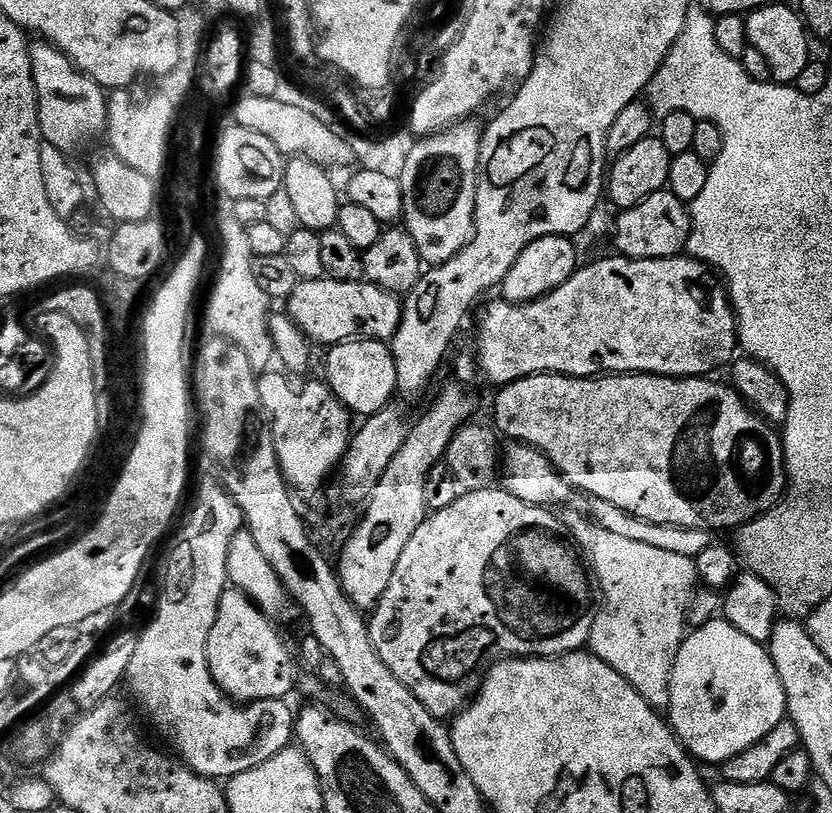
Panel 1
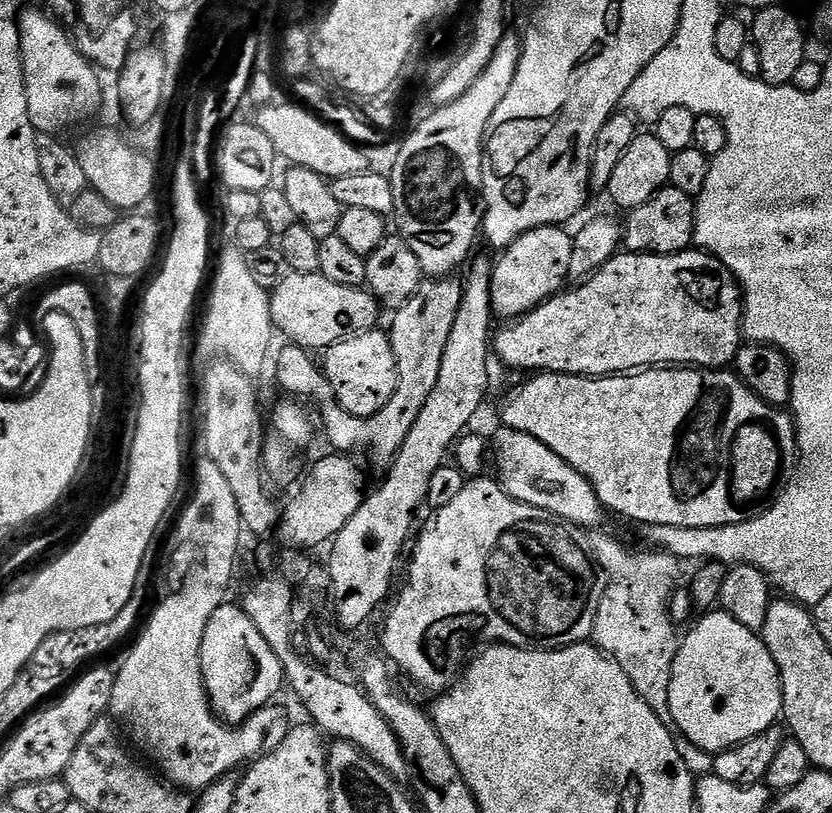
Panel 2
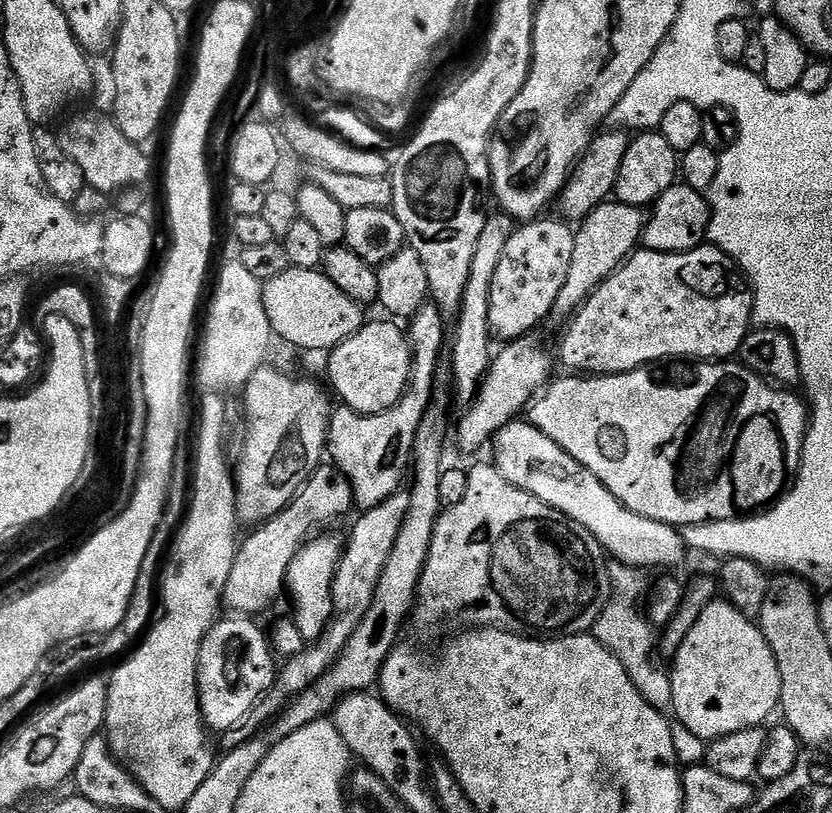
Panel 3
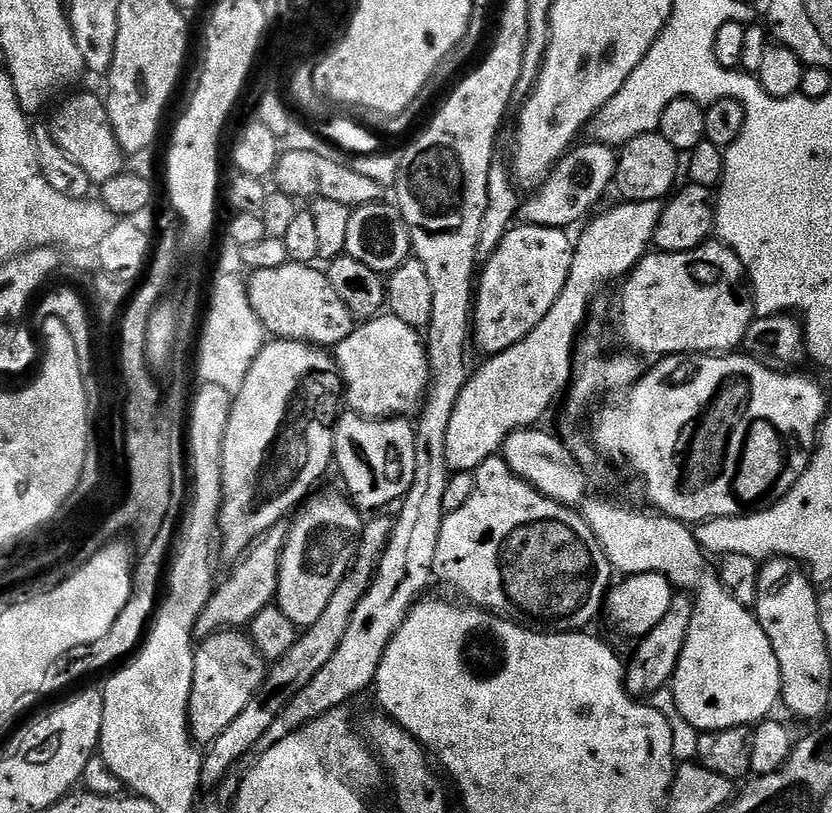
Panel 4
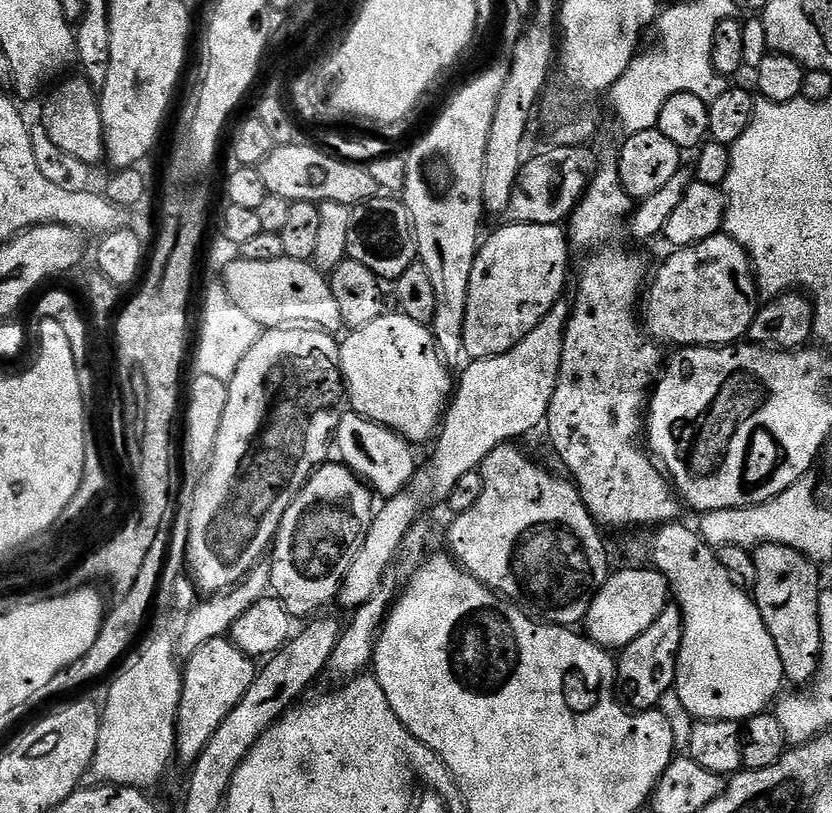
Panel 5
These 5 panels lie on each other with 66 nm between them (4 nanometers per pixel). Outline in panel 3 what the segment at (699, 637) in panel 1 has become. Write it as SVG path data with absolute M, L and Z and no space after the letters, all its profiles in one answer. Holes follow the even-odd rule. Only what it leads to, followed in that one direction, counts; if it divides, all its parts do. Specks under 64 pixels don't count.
M723 598L713 600L702 610L671 664L675 719L681 720L699 740L707 742L747 728L759 728L772 711L777 711L778 662L759 627Z

